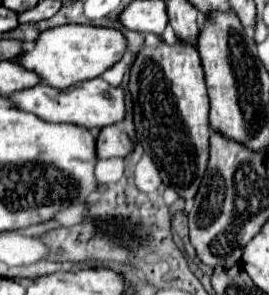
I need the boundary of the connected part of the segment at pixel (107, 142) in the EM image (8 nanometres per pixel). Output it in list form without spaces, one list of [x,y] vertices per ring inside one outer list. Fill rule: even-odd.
[[[105,126],[97,132],[97,158],[125,158],[131,152],[131,140],[121,126]]]

